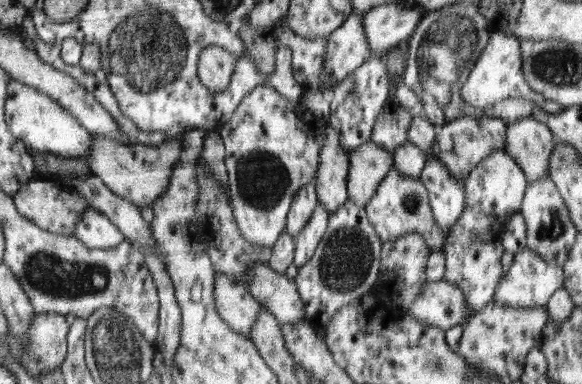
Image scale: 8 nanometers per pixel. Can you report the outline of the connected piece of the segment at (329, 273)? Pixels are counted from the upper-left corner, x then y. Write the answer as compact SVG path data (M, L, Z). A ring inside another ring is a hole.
M347 200L346 204L329 214L327 230L315 249L314 256L299 269L294 280L305 306L303 321L314 328L319 340L325 341L325 326L331 322L331 316L341 306L354 302L372 290L375 281L380 279L383 244L367 218L365 207L356 206Z

